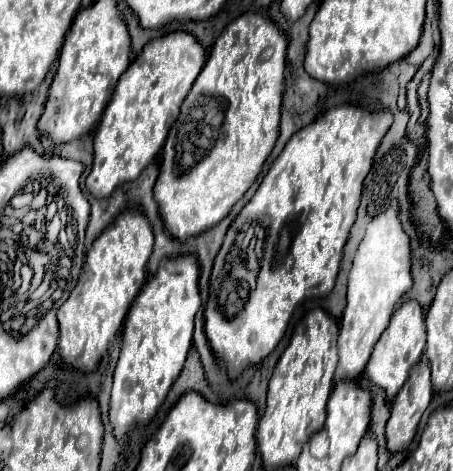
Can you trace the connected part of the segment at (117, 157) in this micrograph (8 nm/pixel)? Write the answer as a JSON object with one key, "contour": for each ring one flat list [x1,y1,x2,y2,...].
{"contour":[[170,32,144,46,118,80,94,136,94,166,86,180,136,180,154,162,180,106,206,62,206,52,190,32]]}

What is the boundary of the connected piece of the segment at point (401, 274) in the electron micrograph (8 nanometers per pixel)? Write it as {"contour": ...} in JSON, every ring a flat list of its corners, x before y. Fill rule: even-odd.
{"contour":[[392,204,382,216,376,216,368,228,366,236,358,246,350,276,348,276,348,304,340,322,338,350,340,362,334,374,334,380,354,380,362,374,372,354,380,332,388,326,398,298,412,286,410,274,410,238,406,236,400,218,398,204]]}

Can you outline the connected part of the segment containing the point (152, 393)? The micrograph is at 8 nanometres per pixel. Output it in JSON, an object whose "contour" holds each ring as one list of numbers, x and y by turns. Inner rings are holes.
{"contour":[[194,256,162,260,156,276,134,300,122,330,122,350,114,368,110,398,110,424,116,438,122,438,132,426,148,424,178,378,192,346,194,316,200,308,198,274]]}

